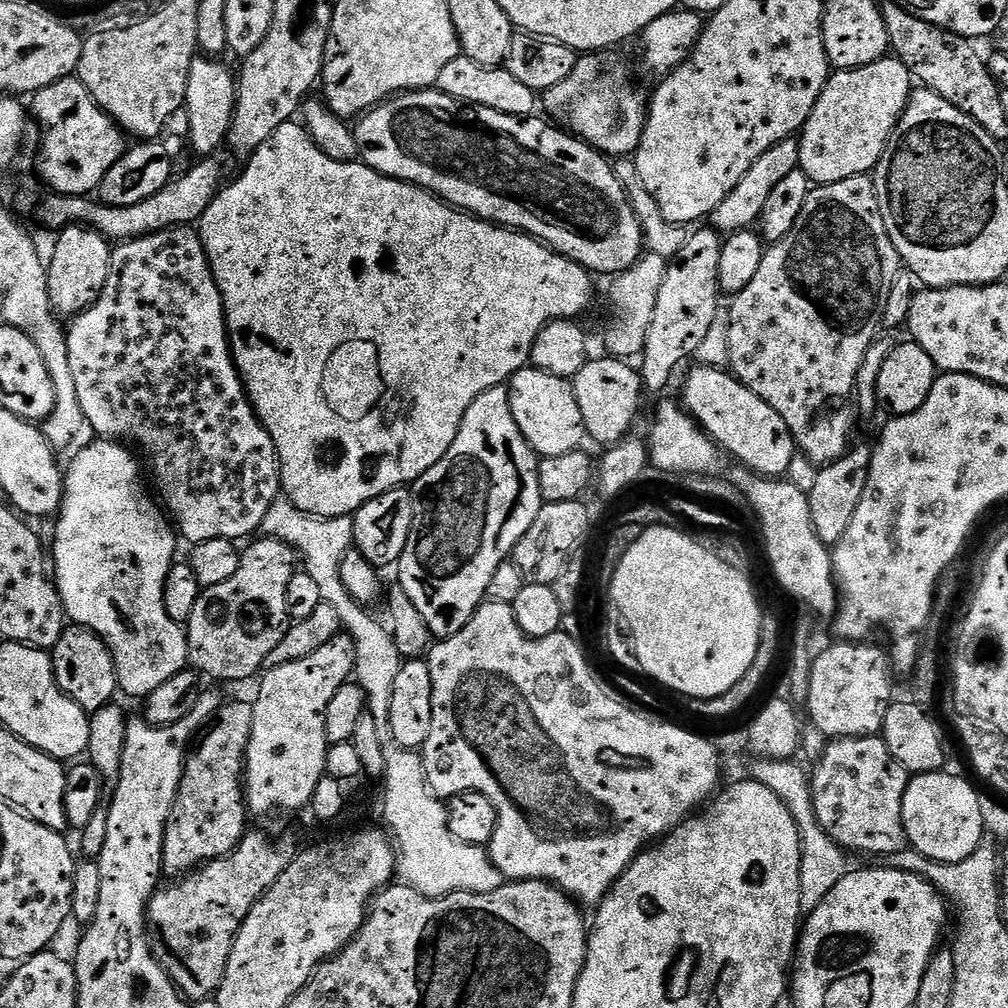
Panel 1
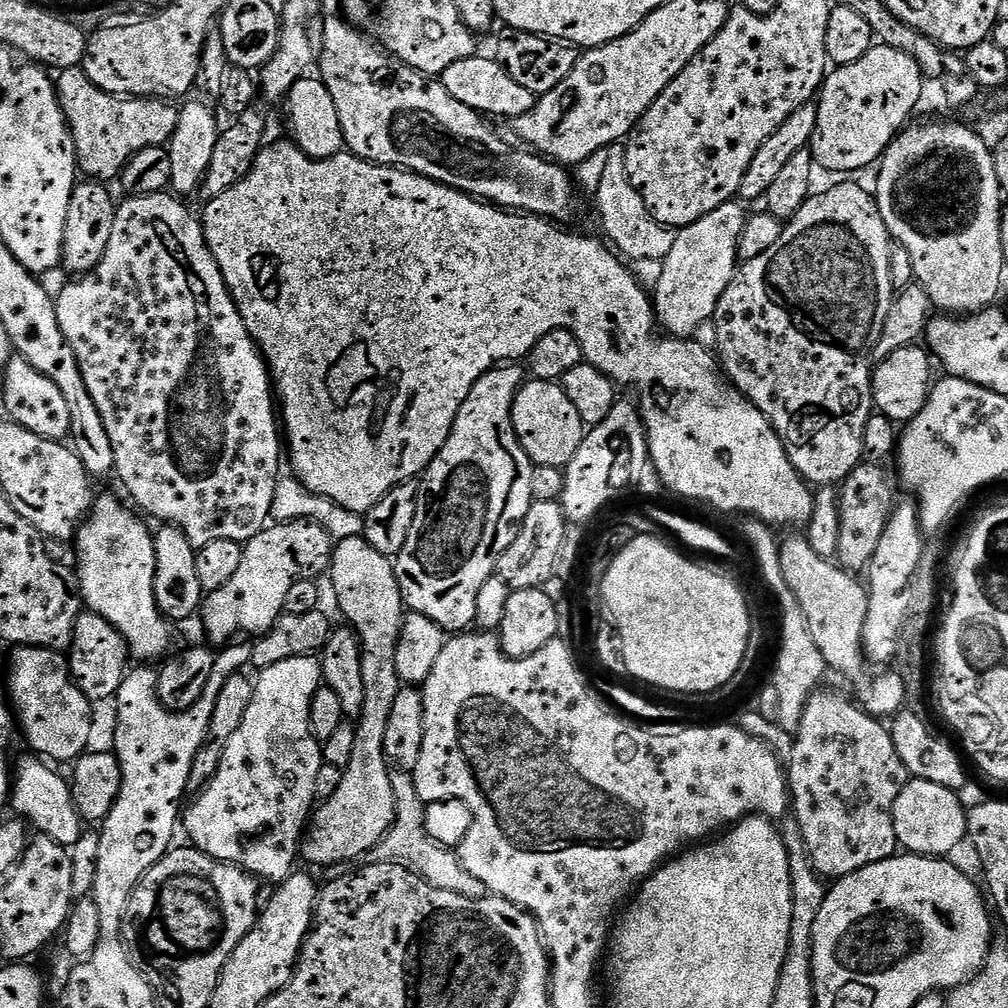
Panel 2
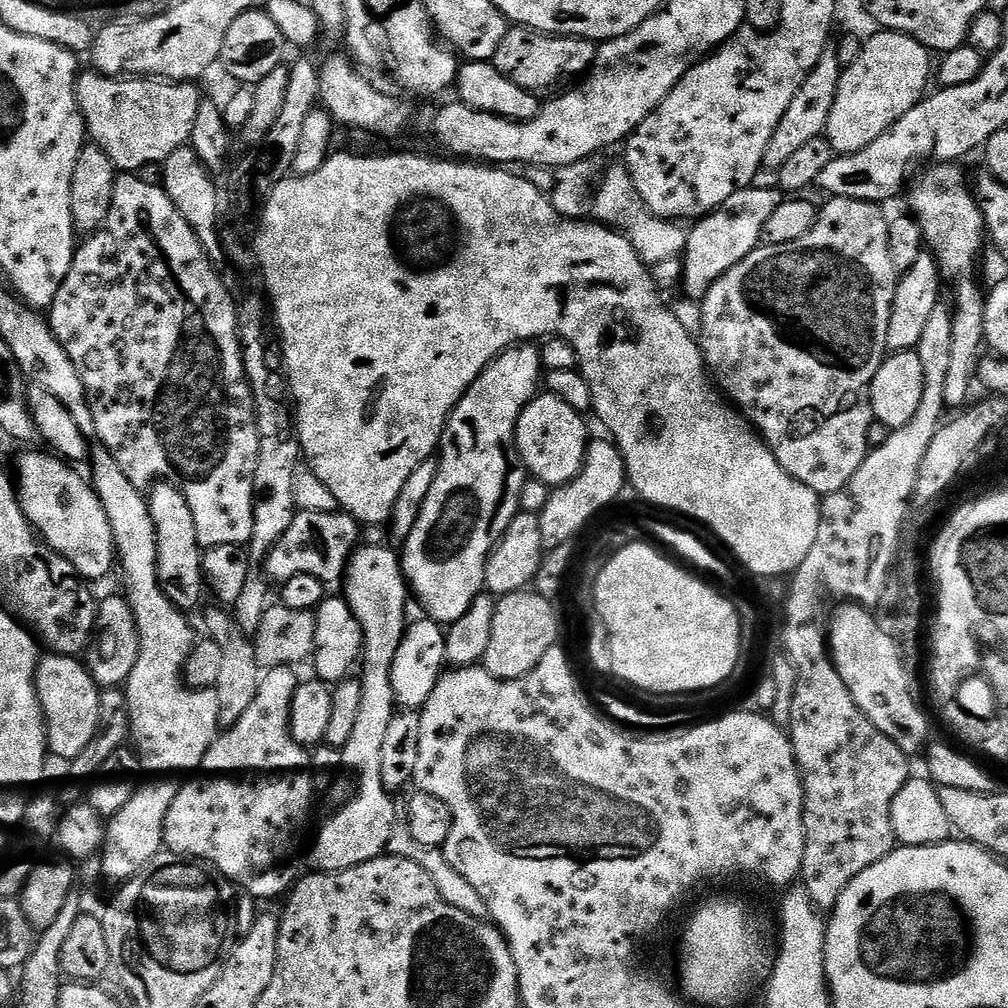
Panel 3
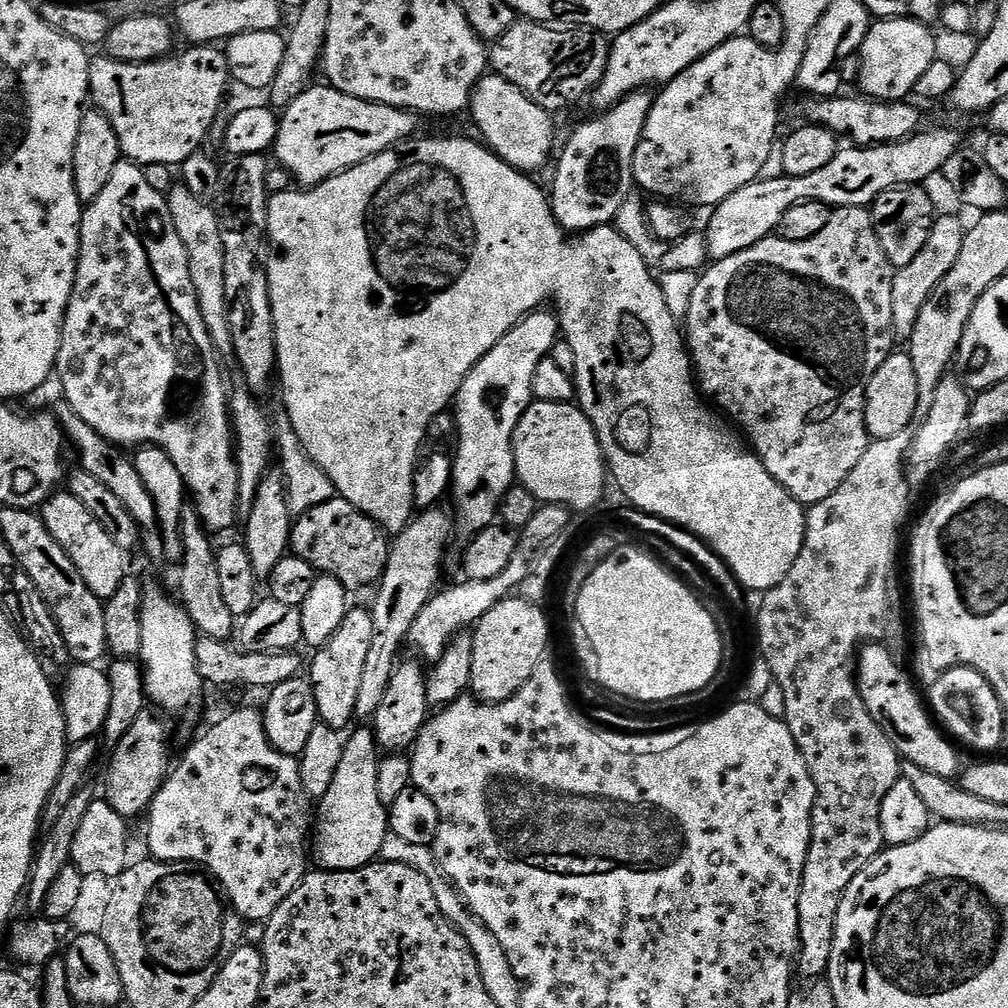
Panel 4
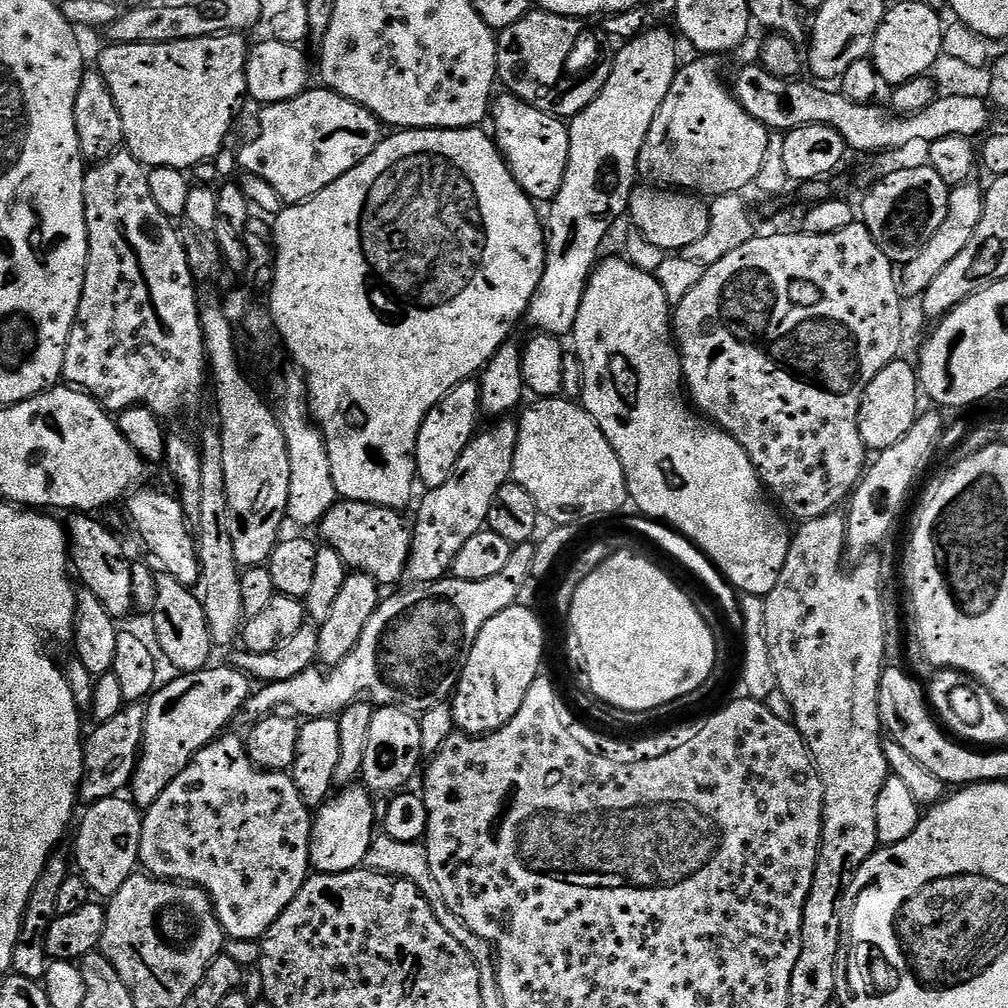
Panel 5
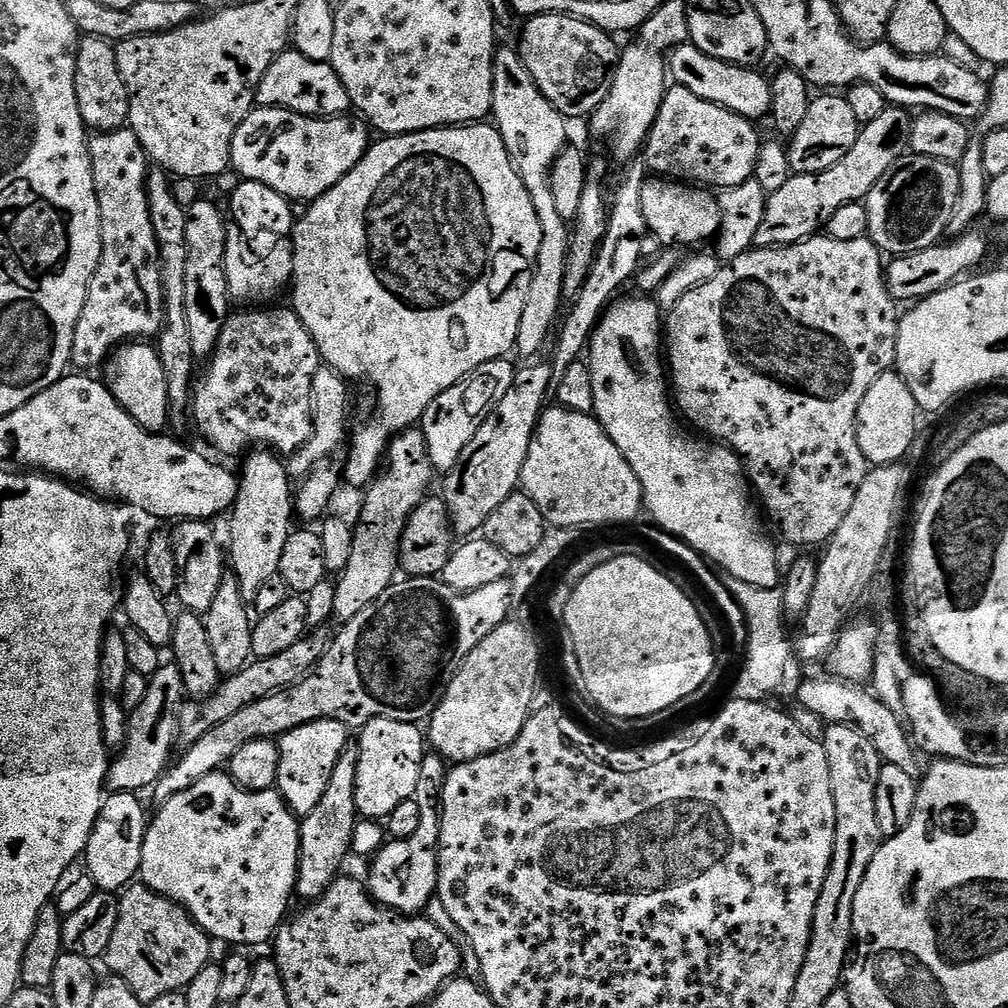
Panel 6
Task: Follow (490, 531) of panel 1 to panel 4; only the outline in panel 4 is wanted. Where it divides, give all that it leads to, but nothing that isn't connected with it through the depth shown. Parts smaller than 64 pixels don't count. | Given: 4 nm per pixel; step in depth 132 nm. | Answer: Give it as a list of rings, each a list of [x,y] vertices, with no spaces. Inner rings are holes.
[[[537,310],[525,316],[523,320],[513,326],[494,346],[480,359],[470,370],[470,374],[462,382],[460,393],[454,401],[456,408],[456,432],[460,437],[456,440],[456,452],[452,456],[452,482],[450,485],[450,497],[456,503],[454,520],[465,532],[465,537],[471,538],[483,528],[491,528],[497,523],[500,514],[502,498],[514,486],[516,480],[516,463],[514,462],[514,450],[512,439],[514,430],[526,414],[526,410],[534,403],[532,383],[534,382],[534,370],[538,370],[538,362],[545,359],[551,353],[552,347],[562,336],[562,324],[557,313]]]

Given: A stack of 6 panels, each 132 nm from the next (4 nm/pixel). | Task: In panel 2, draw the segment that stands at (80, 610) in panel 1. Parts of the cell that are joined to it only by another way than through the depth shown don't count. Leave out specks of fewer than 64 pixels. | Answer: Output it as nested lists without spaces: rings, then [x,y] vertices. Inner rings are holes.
[[[97,495],[91,512],[80,525],[74,537],[81,560],[80,594],[87,611],[97,612],[120,631],[128,643],[129,653],[140,659],[137,661],[163,661],[173,651],[173,625],[160,613],[154,598],[154,532],[125,504],[116,496]]]

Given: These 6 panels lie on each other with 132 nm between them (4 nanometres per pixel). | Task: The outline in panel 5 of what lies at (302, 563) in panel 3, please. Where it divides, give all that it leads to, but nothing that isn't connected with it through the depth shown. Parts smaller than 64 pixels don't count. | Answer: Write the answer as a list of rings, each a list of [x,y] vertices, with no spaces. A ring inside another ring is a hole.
[[[341,499],[320,520],[319,539],[333,548],[352,572],[373,576],[381,586],[396,584],[405,579],[412,549],[412,530],[395,508],[383,508],[366,502]]]

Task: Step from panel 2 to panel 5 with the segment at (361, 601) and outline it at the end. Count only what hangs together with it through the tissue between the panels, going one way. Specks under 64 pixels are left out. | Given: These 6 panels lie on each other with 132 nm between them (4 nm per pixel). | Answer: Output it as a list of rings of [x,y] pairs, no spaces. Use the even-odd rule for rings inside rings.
[[[360,784],[341,789],[327,804],[321,805],[312,823],[309,865],[317,873],[344,873],[361,867],[370,842],[376,835],[376,818],[373,795]]]

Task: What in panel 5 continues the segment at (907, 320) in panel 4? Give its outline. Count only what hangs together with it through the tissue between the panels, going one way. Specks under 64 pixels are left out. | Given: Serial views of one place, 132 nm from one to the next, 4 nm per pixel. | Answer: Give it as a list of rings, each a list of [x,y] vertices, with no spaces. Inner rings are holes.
[[[976,182],[959,184],[957,188],[952,189],[950,206],[946,210],[946,218],[942,221],[942,226],[938,226],[934,238],[930,238],[930,242],[926,242],[926,250],[922,250],[922,254],[918,254],[918,258],[914,258],[914,262],[903,265],[902,271],[899,273],[898,283],[905,297],[923,296],[926,286],[930,286],[930,282],[934,282],[936,275],[953,258],[958,258],[958,254],[962,254],[962,250],[966,250],[970,238],[974,238],[974,230],[978,230],[978,222],[982,222],[984,194],[985,189],[979,188]]]

